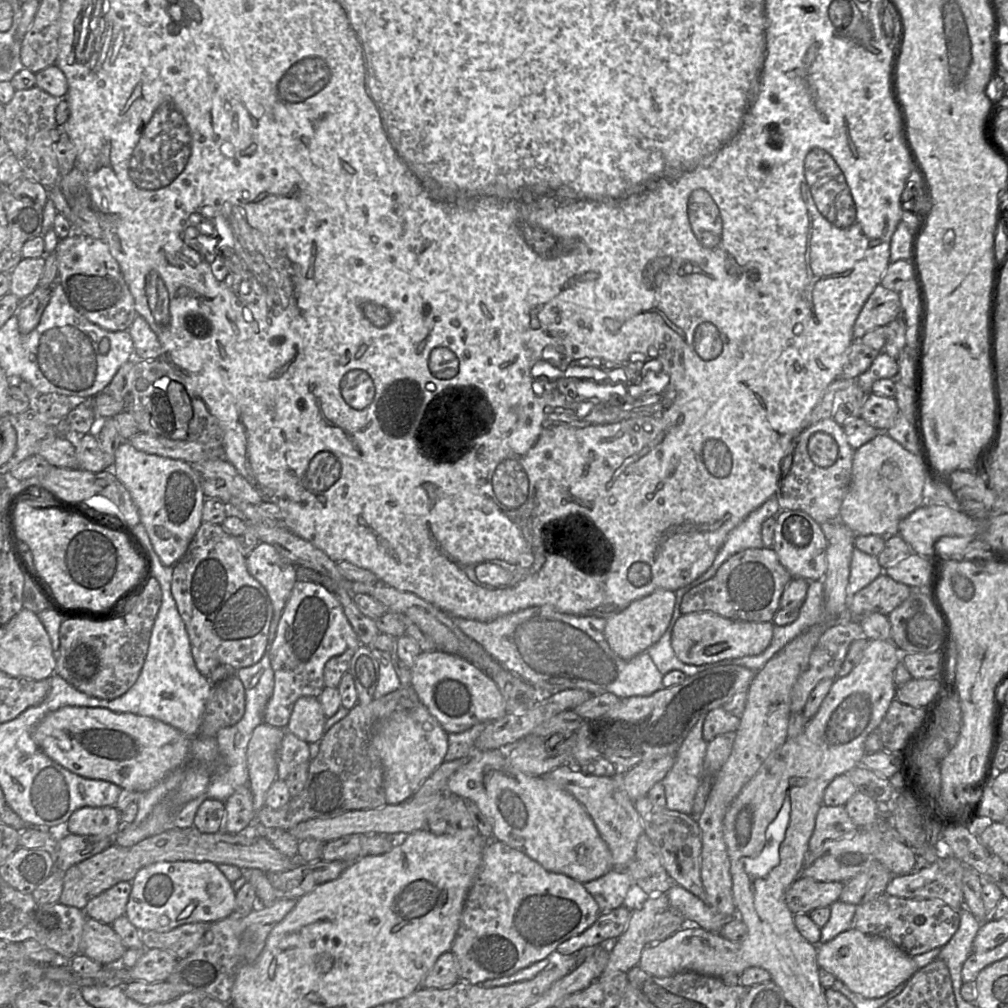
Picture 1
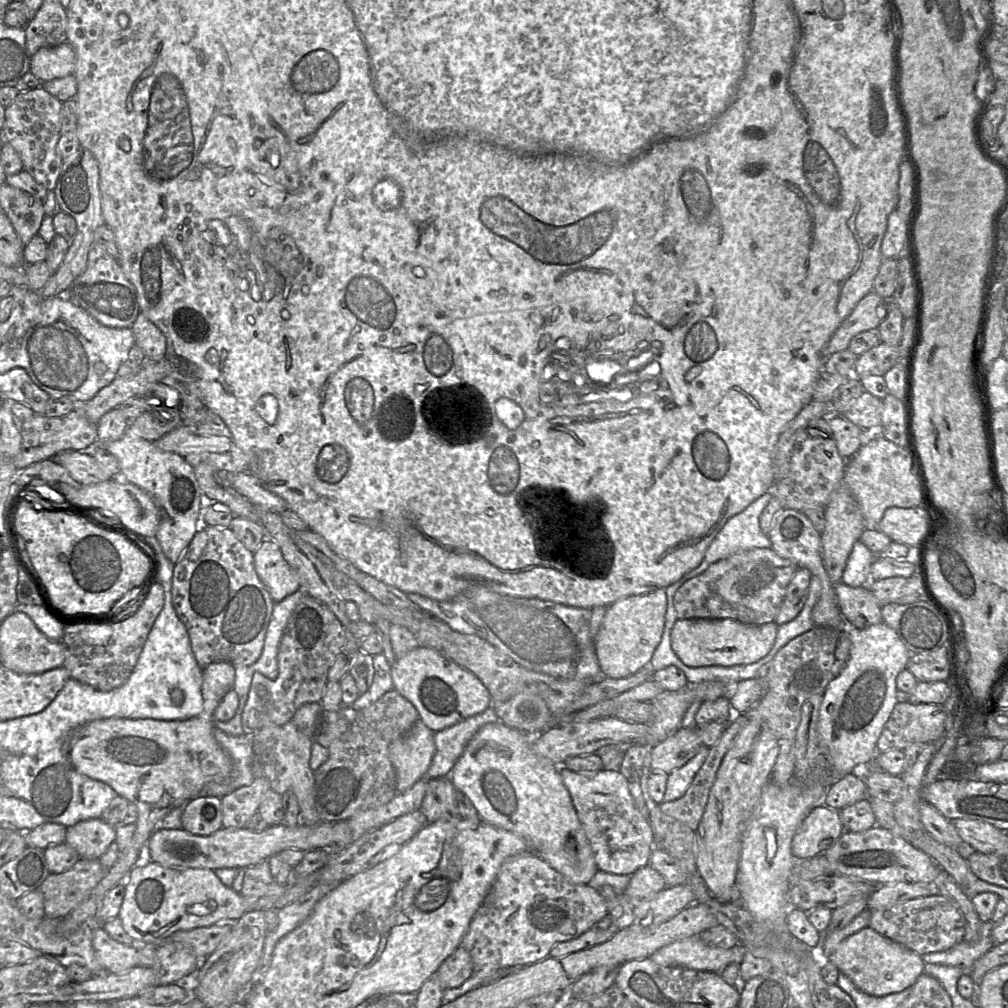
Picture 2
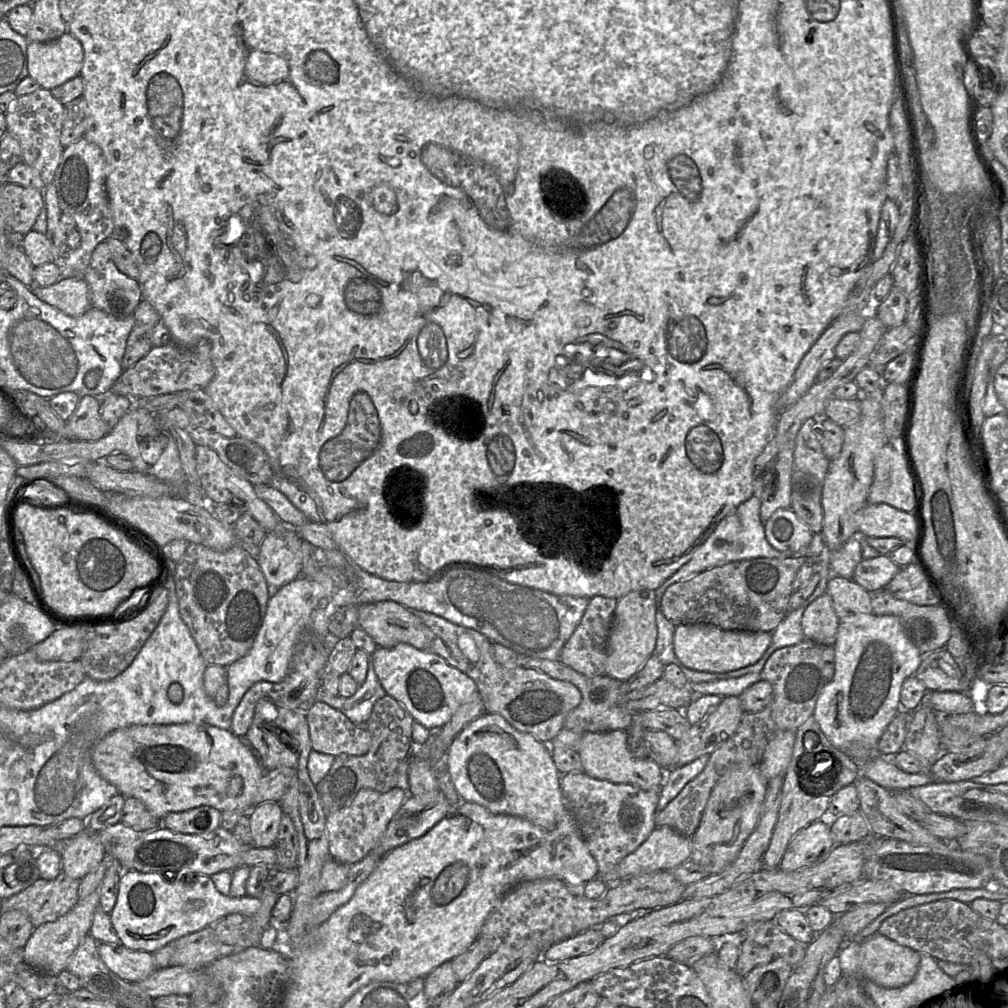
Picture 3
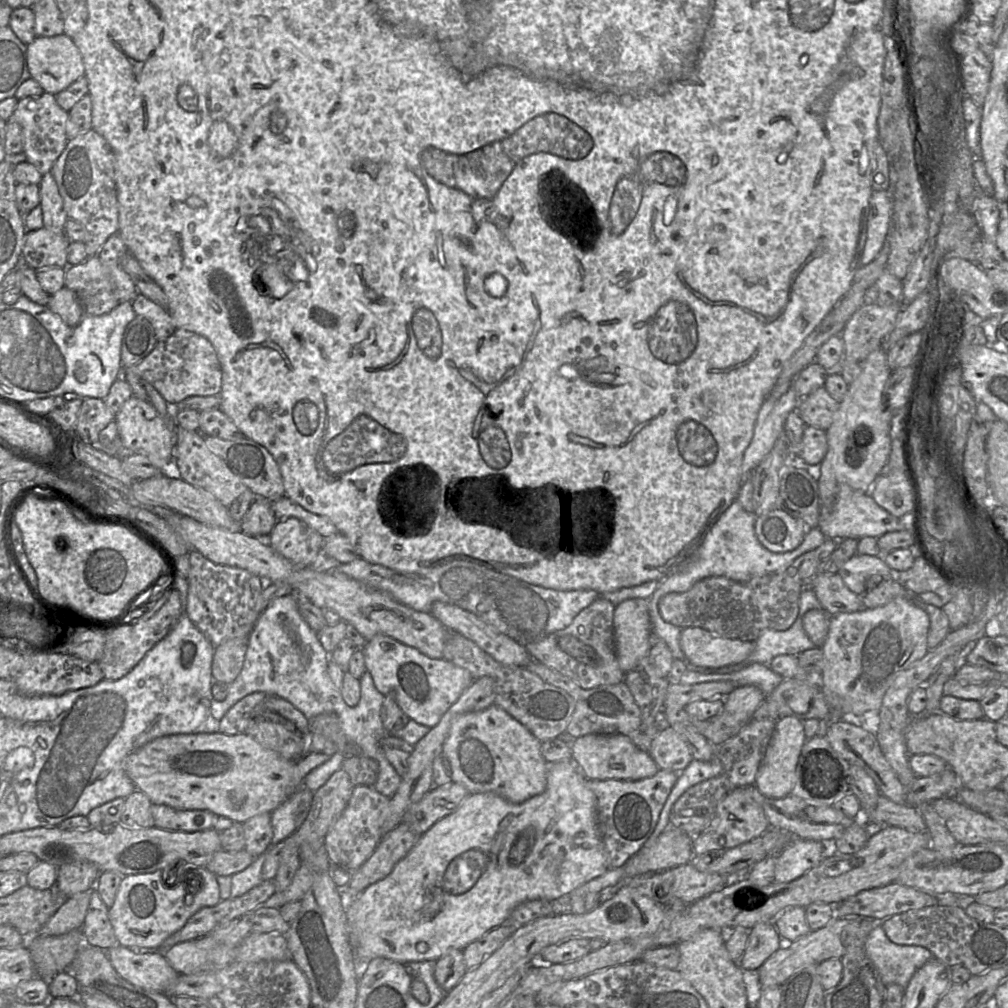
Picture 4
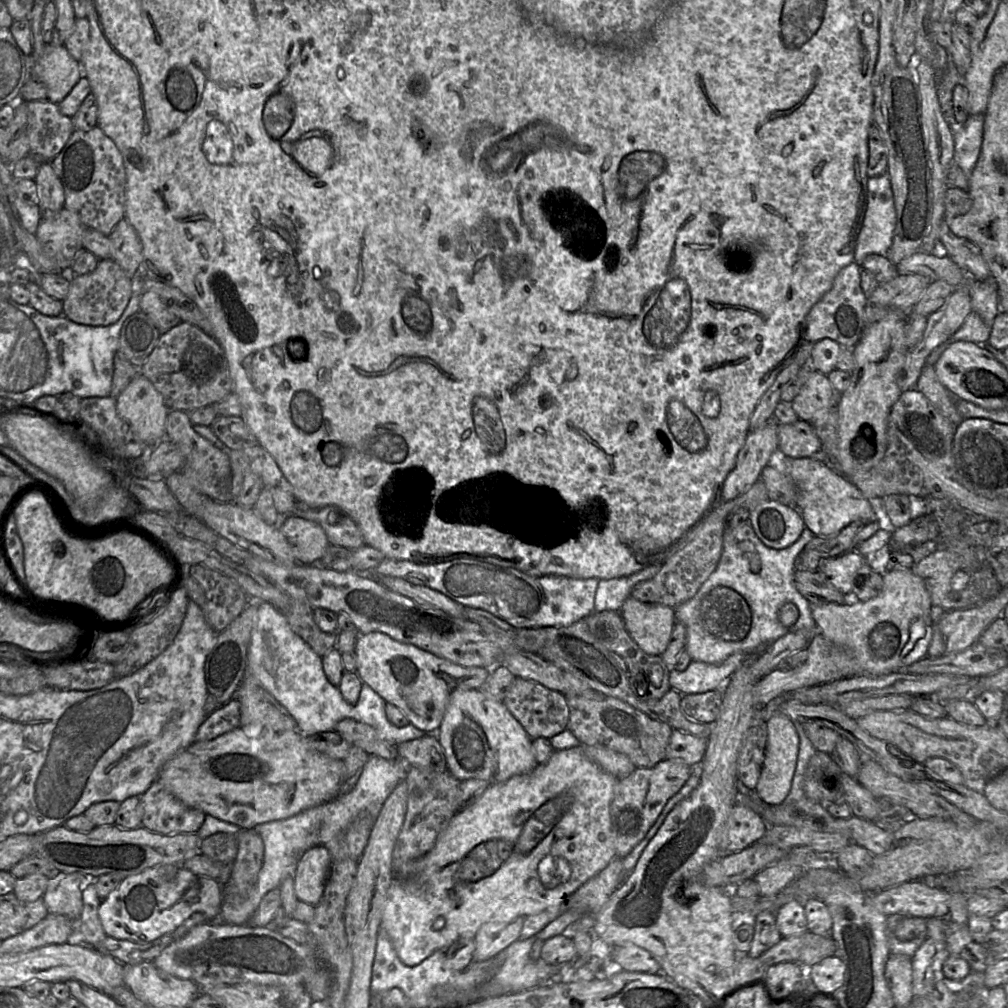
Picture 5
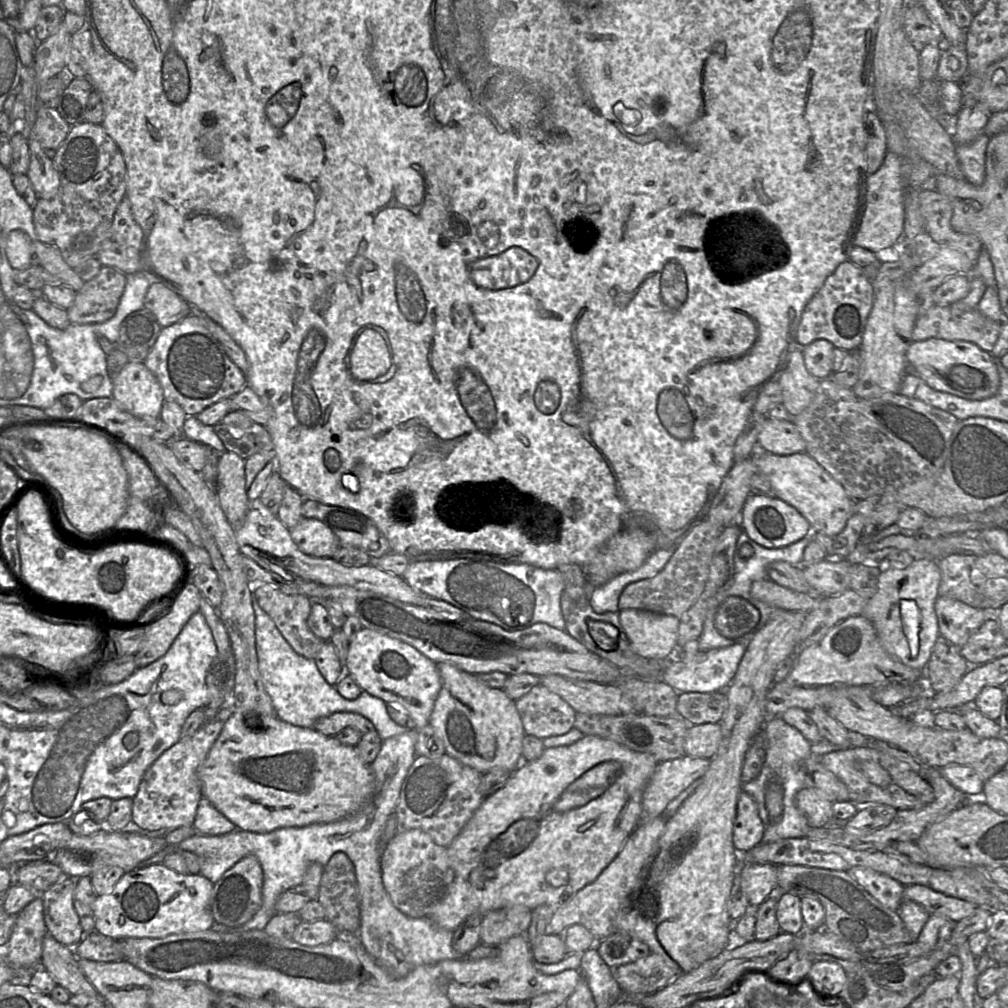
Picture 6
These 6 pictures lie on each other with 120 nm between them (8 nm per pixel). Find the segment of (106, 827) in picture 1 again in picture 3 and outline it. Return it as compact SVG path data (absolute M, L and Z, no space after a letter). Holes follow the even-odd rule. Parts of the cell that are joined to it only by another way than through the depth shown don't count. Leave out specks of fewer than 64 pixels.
M85 829L63 845L62 871L69 877L81 880L106 859L98 833Z

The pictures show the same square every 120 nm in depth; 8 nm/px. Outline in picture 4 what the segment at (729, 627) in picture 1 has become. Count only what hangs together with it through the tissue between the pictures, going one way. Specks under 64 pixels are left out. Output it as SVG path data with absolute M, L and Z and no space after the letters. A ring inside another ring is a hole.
M699 627L682 629L680 645L693 665L705 668L740 663L755 649L754 641L723 638Z

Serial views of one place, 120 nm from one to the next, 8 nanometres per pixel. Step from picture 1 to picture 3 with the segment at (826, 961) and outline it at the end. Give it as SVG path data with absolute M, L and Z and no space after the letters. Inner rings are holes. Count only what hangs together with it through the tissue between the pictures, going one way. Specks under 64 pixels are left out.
M875 933L861 942L861 977L885 988L900 988L916 976L920 953Z

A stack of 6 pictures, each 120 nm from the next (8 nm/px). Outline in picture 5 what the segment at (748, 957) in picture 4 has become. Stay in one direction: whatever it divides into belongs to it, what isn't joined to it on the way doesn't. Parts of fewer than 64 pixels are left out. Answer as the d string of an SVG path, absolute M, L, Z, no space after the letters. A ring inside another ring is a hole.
M763 910L757 914L754 923L754 936L748 951L749 956L759 957L781 940L782 935L776 925L775 916L775 910Z

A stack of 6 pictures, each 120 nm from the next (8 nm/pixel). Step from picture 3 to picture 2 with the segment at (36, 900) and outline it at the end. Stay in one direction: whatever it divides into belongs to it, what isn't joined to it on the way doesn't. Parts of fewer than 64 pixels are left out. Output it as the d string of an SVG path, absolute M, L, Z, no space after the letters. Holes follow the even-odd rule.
M80 859L69 870L52 874L37 888L43 894L48 918L59 918L75 909L105 877L99 859Z

